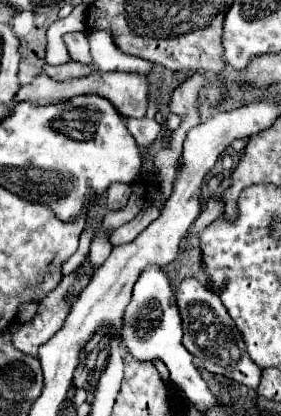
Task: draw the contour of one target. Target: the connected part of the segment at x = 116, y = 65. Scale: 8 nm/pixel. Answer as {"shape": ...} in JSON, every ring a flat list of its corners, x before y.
{"shape":[[92,31,88,35,90,41,90,53,92,53,92,65,98,71,124,71,124,73,138,73,138,75,150,75,152,63,130,57,122,51,114,49,114,43,110,39,110,33,106,31]]}

